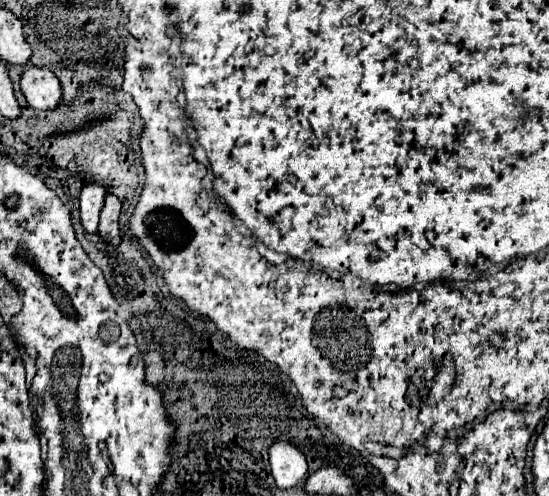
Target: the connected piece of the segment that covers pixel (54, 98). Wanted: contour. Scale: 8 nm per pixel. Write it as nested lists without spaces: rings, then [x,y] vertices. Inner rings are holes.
[[[30,66],[20,78],[20,88],[28,104],[36,110],[54,110],[62,102],[62,86],[48,68]]]

